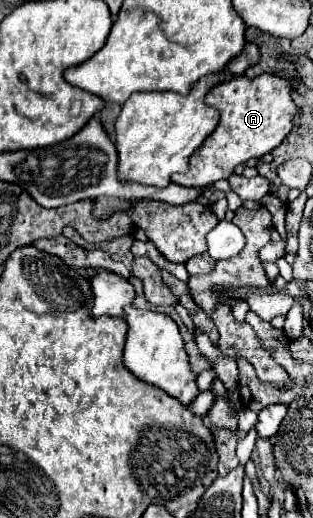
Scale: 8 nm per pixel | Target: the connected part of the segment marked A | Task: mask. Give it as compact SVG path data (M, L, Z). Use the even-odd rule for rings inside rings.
M239 75L231 81L225 81L205 97L207 105L215 107L221 115L217 129L205 139L205 143L195 151L195 157L189 159L189 171L185 175L175 175L173 183L185 187L209 187L219 179L233 175L239 163L257 159L273 151L291 131L293 117L297 113L295 103L291 101L289 81L277 75L259 75L247 79Z

